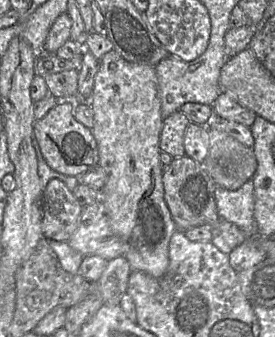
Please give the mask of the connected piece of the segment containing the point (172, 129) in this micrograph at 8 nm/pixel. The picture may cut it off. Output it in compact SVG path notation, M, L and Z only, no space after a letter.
M179 110L163 120L159 147L173 158L185 155L184 134L191 121Z

